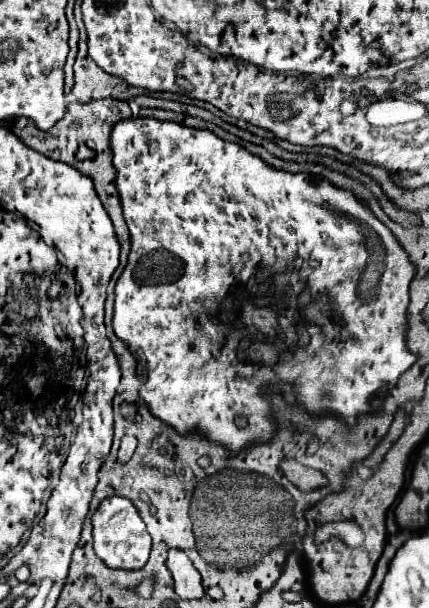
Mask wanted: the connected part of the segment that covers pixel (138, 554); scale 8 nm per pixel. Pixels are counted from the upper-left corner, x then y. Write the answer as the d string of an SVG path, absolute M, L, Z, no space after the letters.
M107 497L99 503L97 511L91 517L93 523L93 541L97 557L111 569L135 571L143 569L151 551L151 537L145 529L143 519L139 517L135 505L125 497Z

